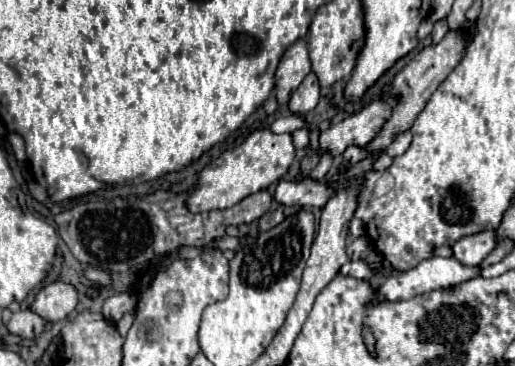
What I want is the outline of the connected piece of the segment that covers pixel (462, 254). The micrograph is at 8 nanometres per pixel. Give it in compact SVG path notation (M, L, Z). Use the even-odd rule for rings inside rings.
M482 231L478 235L470 235L466 239L460 239L452 245L454 259L466 265L478 265L496 245L496 233L494 231Z

